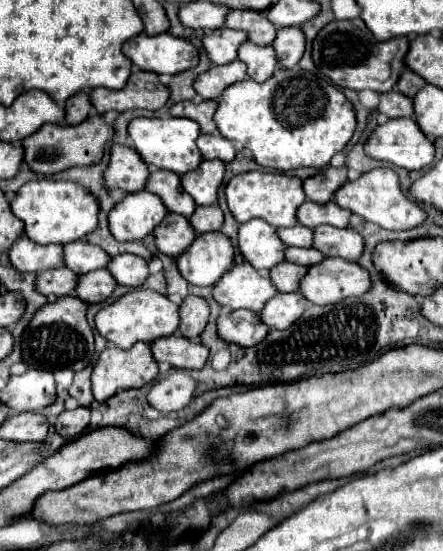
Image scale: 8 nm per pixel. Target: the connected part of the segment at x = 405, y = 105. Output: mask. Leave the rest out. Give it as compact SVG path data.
M392 89L382 95L378 111L388 117L412 117L414 107L412 107L412 99L408 99L406 95L400 95L400 91Z

